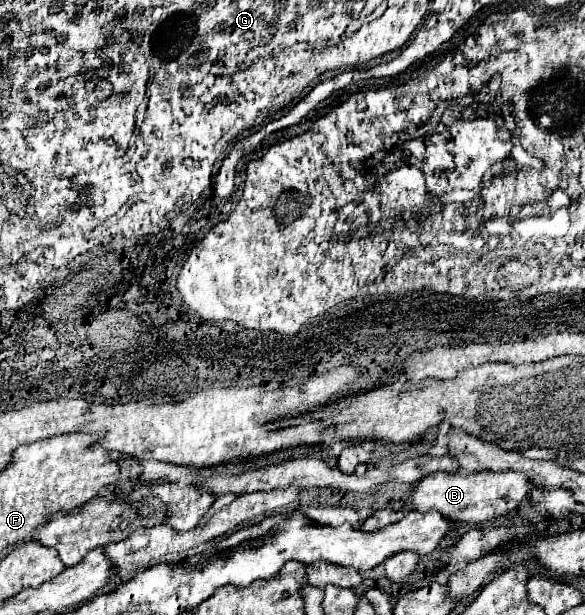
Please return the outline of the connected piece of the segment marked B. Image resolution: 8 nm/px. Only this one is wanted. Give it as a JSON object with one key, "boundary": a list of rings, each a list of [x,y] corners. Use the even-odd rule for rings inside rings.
{"boundary":[[[444,471],[430,473],[418,481],[418,485],[410,491],[408,499],[404,499],[404,509],[414,509],[414,511],[438,511],[442,517],[448,519],[462,519],[470,523],[486,523],[488,519],[500,517],[508,511],[512,511],[526,491],[530,489],[530,483],[524,473],[518,471],[480,471],[480,473],[470,473],[470,475],[450,475]]]}

